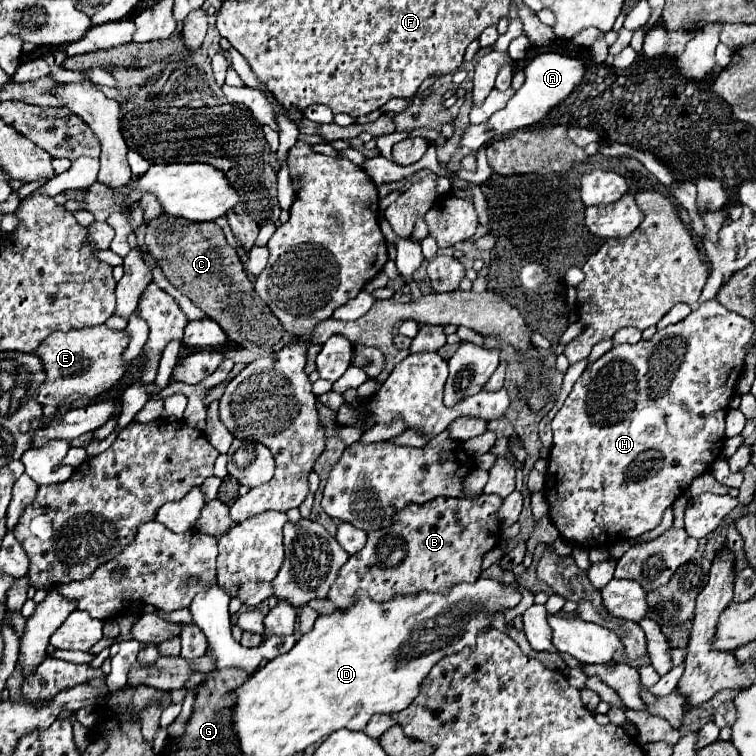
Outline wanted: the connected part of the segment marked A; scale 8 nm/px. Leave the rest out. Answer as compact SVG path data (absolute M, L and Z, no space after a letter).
M541 53L541 55L537 55L525 67L525 75L527 75L525 85L515 91L515 95L511 97L507 107L499 109L489 121L485 121L481 125L469 125L465 135L461 137L461 145L477 151L479 147L493 143L495 139L503 139L503 137L507 137L507 135L511 135L519 129L541 123L543 119L547 119L551 109L561 105L569 97L569 93L583 81L585 71L587 71L587 67L575 57L565 57L565 55L559 55L559 53Z

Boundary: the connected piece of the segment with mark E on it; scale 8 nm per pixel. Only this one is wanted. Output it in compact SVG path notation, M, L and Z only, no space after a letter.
M97 325L91 329L71 329L67 333L51 333L37 349L35 355L41 357L47 371L47 381L39 389L37 401L41 405L63 405L77 399L91 399L109 391L121 381L127 367L123 361L123 351L129 345L129 333L115 331L107 325Z

